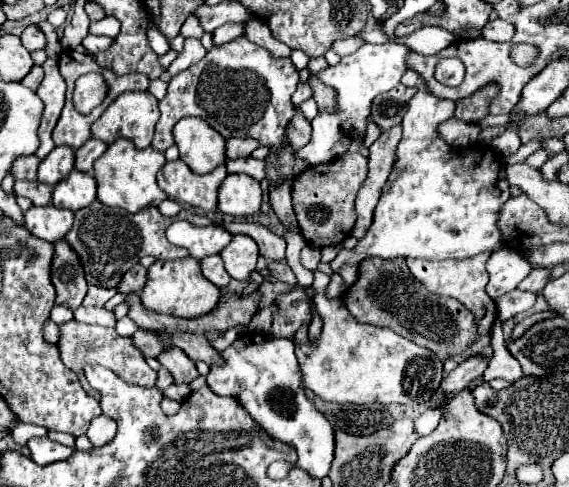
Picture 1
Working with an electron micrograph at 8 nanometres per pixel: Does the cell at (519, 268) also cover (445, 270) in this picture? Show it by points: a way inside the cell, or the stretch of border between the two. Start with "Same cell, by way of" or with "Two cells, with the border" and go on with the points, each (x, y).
Two cells, with the border (490, 254), (489, 260), (486, 262), (486, 268), (490, 275), (489, 282), (486, 286), (486, 292), (487, 295), (494, 302), (496, 302)

